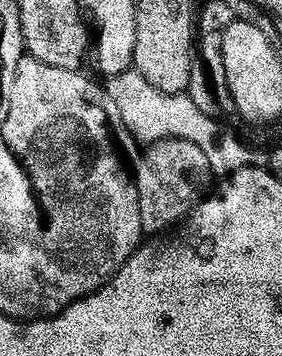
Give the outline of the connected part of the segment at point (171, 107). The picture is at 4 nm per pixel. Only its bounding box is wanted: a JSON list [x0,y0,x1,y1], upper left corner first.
[104,69,259,176]

